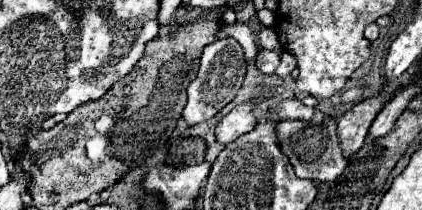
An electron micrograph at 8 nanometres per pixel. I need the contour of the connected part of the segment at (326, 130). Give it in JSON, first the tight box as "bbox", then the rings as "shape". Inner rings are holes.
{"bbox":[276,111,350,183],"shape":[[[316,111],[314,119],[308,123],[304,123],[304,121],[282,121],[276,127],[276,131],[280,137],[280,145],[284,149],[284,155],[292,161],[298,177],[332,183],[332,181],[338,181],[338,177],[342,177],[344,169],[350,165],[350,161],[346,157],[342,157],[338,141],[336,141],[336,119],[324,117],[322,111]]]}

